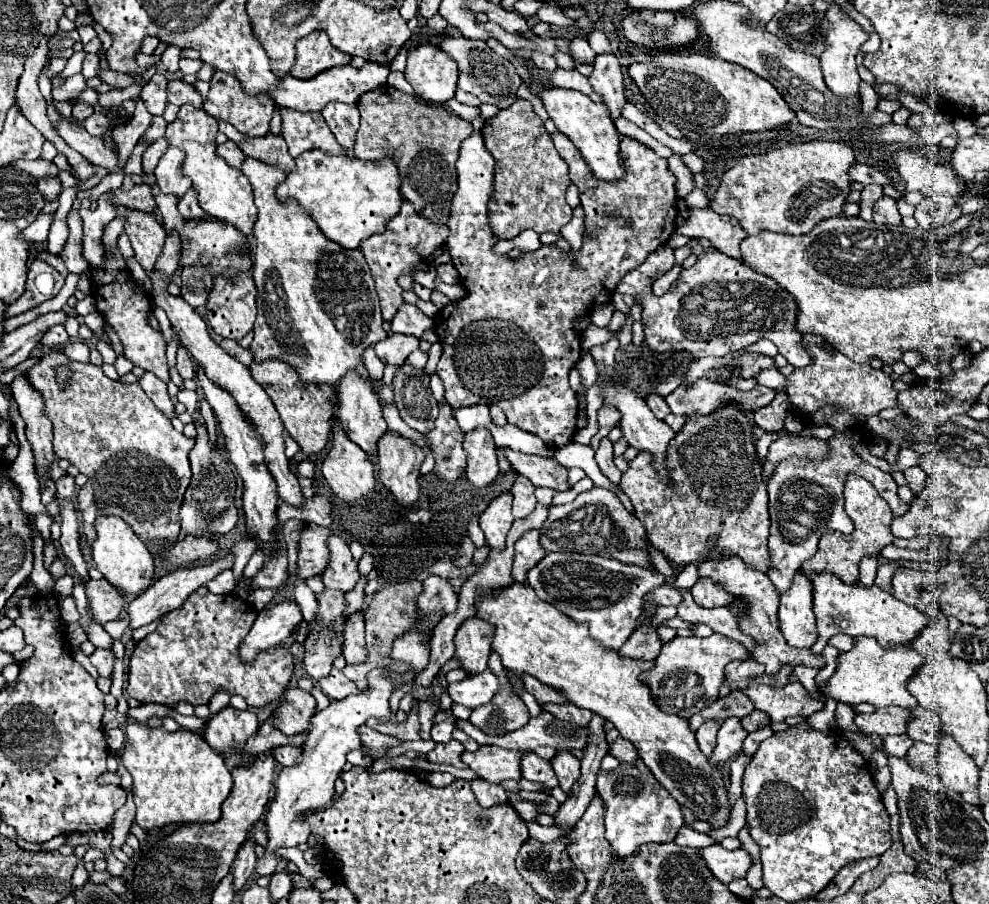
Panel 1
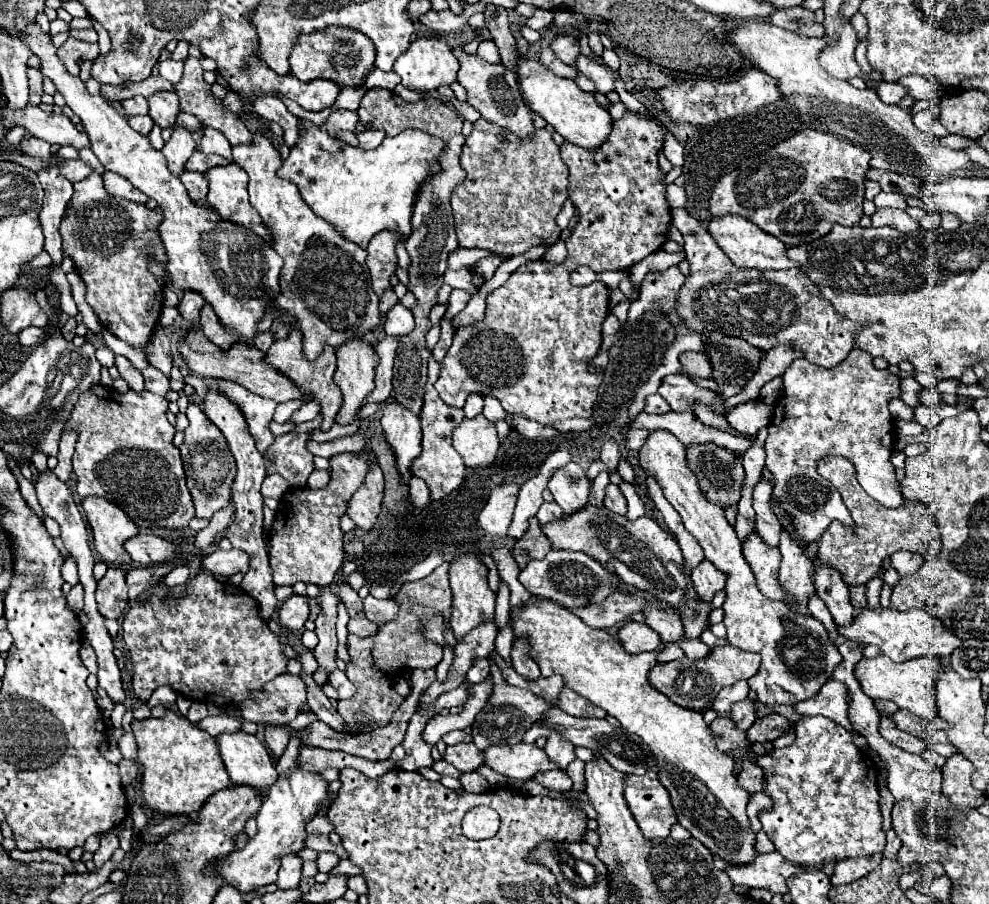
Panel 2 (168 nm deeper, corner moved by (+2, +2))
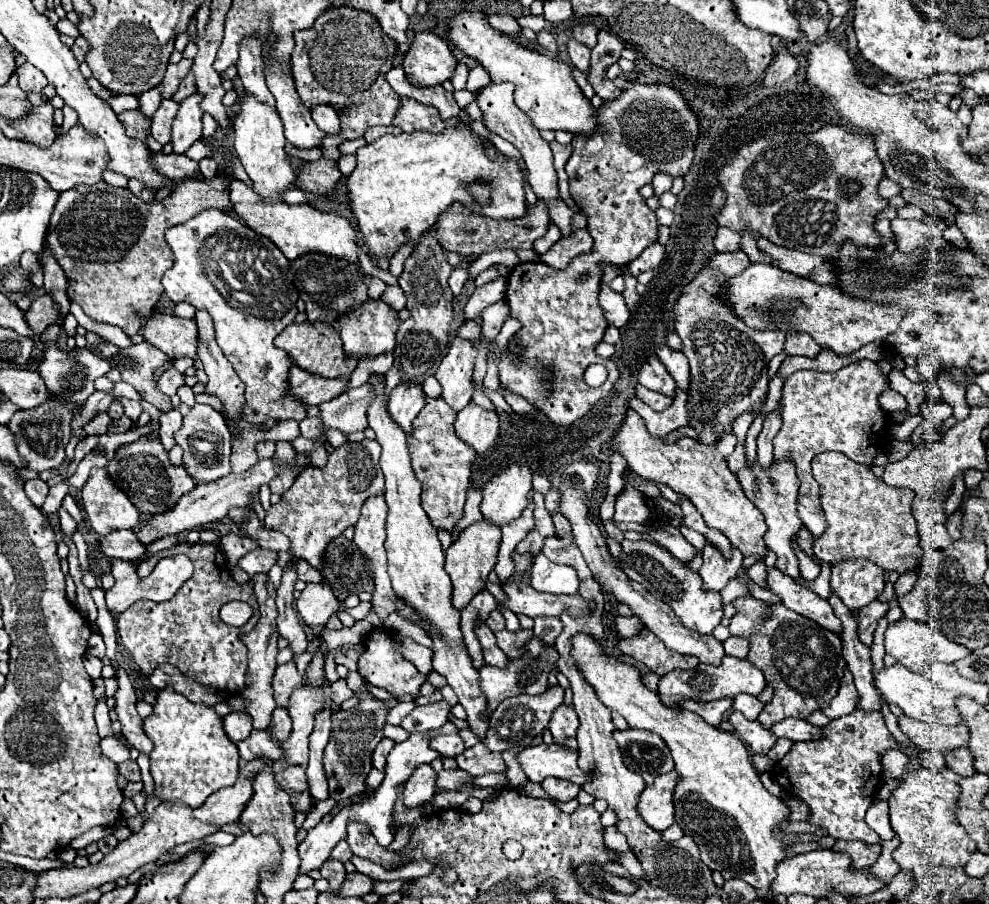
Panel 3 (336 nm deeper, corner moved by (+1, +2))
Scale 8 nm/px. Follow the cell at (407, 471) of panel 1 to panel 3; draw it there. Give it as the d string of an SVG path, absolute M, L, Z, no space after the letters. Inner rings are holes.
M400 383L392 389L388 399L388 413L392 421L406 433L412 435L414 427L412 421L418 417L420 409L424 407L422 385L416 383Z

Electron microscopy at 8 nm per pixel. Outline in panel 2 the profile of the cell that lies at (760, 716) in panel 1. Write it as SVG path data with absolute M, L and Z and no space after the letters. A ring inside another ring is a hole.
M771 713L771 715L765 715L765 717L761 717L761 719L757 719L751 727L749 727L749 739L755 743L755 741L759 741L759 743L767 743L767 741L775 741L777 737L781 737L781 735L785 735L787 733L787 729L791 727L791 723L785 719L785 717L781 717L781 715L777 715L777 713Z

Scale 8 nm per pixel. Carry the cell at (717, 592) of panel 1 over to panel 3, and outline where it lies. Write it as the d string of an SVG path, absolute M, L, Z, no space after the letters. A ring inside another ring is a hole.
M710 545L704 547L704 563L700 567L704 589L720 591L732 577L736 577L740 569L742 569L742 553L738 549L734 549L734 557L726 561L722 553L710 549Z

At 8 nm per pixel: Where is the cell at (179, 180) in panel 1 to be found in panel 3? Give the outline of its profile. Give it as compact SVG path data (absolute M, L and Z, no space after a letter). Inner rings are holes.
M198 93L190 95L180 103L172 125L172 145L174 153L186 153L186 149L202 137L202 111L198 109Z

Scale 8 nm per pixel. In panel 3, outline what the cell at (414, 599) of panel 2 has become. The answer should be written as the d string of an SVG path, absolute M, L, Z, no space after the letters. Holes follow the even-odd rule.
M360 691L354 713L342 711L342 709L332 713L332 733L330 733L330 741L324 749L324 769L326 769L326 777L328 777L328 785L330 785L330 795L336 801L348 801L366 789L364 779L366 779L368 771L372 769L370 757L374 751L374 745L378 745L378 741L384 735L388 711L390 709L388 709L386 701L376 699L368 691Z

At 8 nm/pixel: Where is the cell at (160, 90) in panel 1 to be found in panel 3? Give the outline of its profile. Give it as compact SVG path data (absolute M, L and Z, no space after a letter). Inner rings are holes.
M162 99L160 103L160 109L154 113L152 117L152 137L158 141L158 143L168 143L170 141L170 133L172 133L172 123L174 123L174 117L180 109L180 103L172 101L172 99Z

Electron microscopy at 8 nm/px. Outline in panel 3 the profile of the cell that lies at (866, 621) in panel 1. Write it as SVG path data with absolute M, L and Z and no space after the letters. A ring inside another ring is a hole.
M904 617L892 625L888 625L886 635L884 635L884 645L886 645L886 653L892 655L900 665L912 669L912 671L920 671L924 661L942 661L942 663L954 663L962 657L966 657L970 653L970 649L952 643L950 639L946 639L940 631L936 631L934 627L930 627L924 621L906 621Z

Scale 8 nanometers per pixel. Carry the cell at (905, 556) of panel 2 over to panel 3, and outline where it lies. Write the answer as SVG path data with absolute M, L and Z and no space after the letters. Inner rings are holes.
M912 569L912 571L906 571L906 573L902 573L902 575L898 577L898 581L894 583L896 595L904 595L904 593L908 593L908 591L910 591L910 589L914 587L916 579L918 579L918 573L916 573L916 569Z

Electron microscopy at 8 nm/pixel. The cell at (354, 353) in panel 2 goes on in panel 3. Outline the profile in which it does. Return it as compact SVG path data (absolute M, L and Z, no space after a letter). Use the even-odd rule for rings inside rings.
M366 301L362 307L354 309L352 313L348 313L346 317L342 317L340 321L340 337L342 337L342 349L346 357L352 359L368 359L368 357L376 357L380 353L392 351L396 345L396 311L390 309L384 301Z

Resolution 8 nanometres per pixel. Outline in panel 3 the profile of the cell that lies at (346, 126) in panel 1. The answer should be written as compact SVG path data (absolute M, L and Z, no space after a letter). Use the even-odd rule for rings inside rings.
M390 125L390 127L372 127L372 129L366 131L366 143L374 143L376 139L380 139L380 137L386 135L386 133L394 133L394 135L398 135L400 129L394 127L394 125Z

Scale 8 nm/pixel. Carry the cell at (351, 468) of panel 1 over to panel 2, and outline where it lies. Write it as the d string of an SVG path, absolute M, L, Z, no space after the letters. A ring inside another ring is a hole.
M377 463L371 465L365 483L351 497L347 515L355 521L355 525L363 531L371 531L377 523L383 499L383 473Z

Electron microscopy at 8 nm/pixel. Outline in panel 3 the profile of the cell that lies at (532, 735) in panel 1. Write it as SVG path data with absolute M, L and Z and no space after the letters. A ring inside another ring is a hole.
M616 729L612 735L620 745L626 767L642 775L648 785L654 777L674 769L670 749L666 749L666 743L656 733L642 729Z

